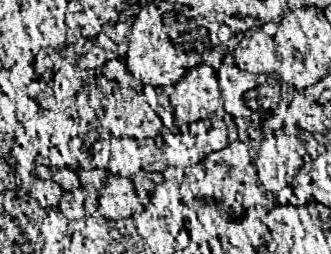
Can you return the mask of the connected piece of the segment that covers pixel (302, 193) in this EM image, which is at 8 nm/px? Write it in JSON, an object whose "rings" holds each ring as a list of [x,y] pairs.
{"rings":[[[311,185],[295,187],[295,197],[293,197],[293,203],[295,203],[295,205],[303,205],[303,203],[309,203],[309,201],[313,199],[311,191],[313,191],[313,187],[311,187]]]}

